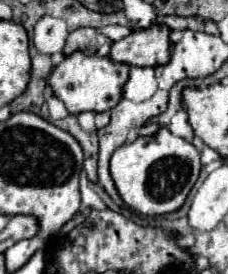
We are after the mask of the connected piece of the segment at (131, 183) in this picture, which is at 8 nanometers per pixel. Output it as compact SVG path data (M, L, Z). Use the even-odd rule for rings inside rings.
M161 128L159 134L155 136L139 136L135 142L131 144L123 144L119 146L113 156L111 156L111 176L115 182L115 188L121 196L121 200L131 206L133 210L141 212L141 214L149 214L149 216L159 216L159 214L169 214L181 208L181 204L185 202L189 190L193 188L197 176L201 172L201 156L197 152L197 148L189 142L185 142L179 136L173 136L167 128Z

